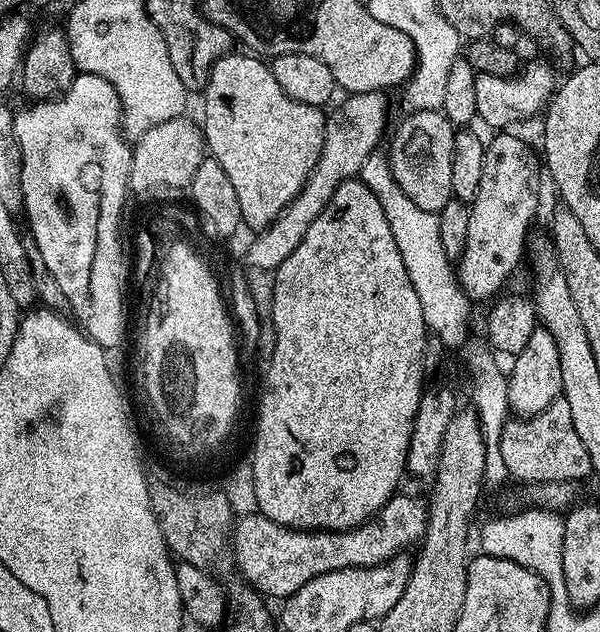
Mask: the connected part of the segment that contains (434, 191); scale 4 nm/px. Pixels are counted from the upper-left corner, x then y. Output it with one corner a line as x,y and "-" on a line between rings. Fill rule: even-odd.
437,109
418,110
411,118
406,118
394,134
394,143
390,146
388,161
390,171
404,188
404,196
412,204
424,208
424,212
437,214
454,197
452,192
452,152
456,127
446,119
445,114

